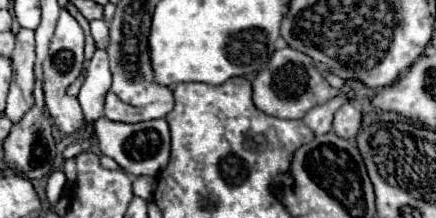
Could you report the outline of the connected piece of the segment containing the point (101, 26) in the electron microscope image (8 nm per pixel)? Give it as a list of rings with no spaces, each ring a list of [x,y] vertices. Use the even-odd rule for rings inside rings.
[[[91,21],[91,35],[97,43],[97,47],[105,47],[107,45],[107,37],[109,37],[109,29],[105,21]]]

